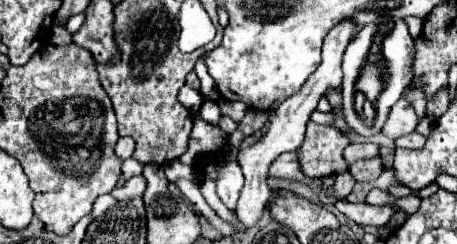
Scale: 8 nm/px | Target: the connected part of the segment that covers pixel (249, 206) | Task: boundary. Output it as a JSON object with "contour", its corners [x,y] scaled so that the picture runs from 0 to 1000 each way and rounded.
{"contour":[[[755,78],[755,94],[742,94],[737,111],[729,111],[729,127],[720,127],[720,143],[711,152],[711,176],[707,176],[707,250],[694,275],[694,291],[676,316],[676,332],[667,332],[667,357],[659,357],[659,373],[650,373],[650,389],[637,389],[624,422],[615,422],[606,439],[606,455],[593,455],[593,480],[589,480],[593,520],[571,578],[562,578],[549,602],[523,611],[519,668],[527,676],[527,701],[536,717],[536,758],[527,775],[527,807],[523,807],[514,873],[536,930],[554,930],[571,898],[571,881],[580,865],[580,832],[593,807],[584,701],[589,701],[589,676],[597,668],[597,652],[606,652],[624,619],[646,619],[650,602],[659,602],[663,553],[667,553],[667,512],[672,512],[681,463],[694,447],[698,406],[711,389],[716,365],[742,365],[746,357],[746,324],[751,324],[746,250],[751,250],[755,193],[764,184],[764,152],[772,135],[772,111],[777,102],[768,94],[768,78]]]}

